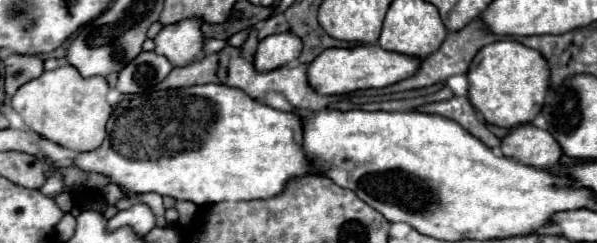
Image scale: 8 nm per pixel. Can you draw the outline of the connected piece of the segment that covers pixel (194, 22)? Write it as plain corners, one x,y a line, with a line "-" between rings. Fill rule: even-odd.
187,18
177,24
163,26
155,36
155,52
171,60
173,66
189,66
197,62
205,56
201,24
201,18

